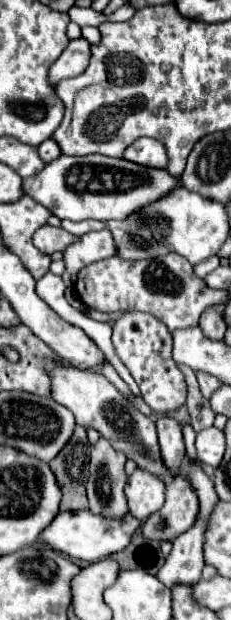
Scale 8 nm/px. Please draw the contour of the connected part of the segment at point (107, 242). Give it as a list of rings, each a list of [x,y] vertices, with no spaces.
[[[109,229],[83,235],[77,243],[73,243],[65,249],[65,273],[63,273],[65,285],[67,287],[73,285],[77,271],[81,267],[85,267],[93,261],[113,257],[113,255],[117,255],[117,245],[113,245],[113,235],[109,233]]]

